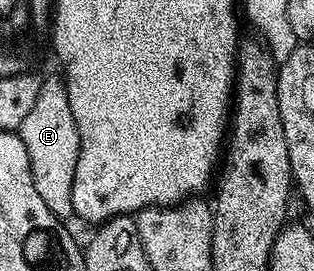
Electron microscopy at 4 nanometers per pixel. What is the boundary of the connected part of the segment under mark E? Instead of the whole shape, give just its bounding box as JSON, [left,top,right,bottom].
[16,74,80,218]

